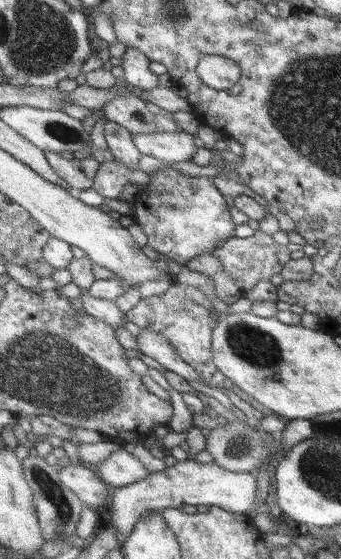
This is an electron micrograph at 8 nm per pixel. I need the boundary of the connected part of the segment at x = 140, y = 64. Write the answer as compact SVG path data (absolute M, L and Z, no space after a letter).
M128 46L123 56L125 84L139 90L155 90L159 86L159 75L152 69L152 58L137 47Z

